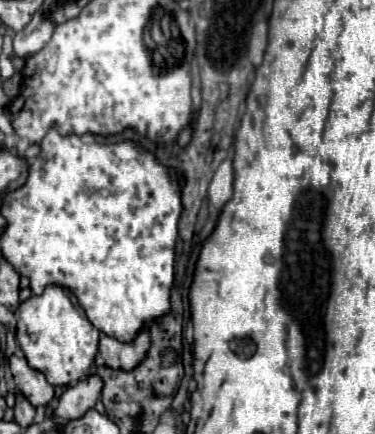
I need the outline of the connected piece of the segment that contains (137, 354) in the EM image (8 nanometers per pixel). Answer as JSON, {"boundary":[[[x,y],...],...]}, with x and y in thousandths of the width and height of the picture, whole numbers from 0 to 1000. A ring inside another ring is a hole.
{"boundary":[[[376,763],[349,795],[323,790],[285,772],[275,772],[264,790],[264,813],[280,827],[280,841],[291,850],[317,855],[355,855],[355,846],[371,846],[392,809],[397,809],[397,763]]]}

